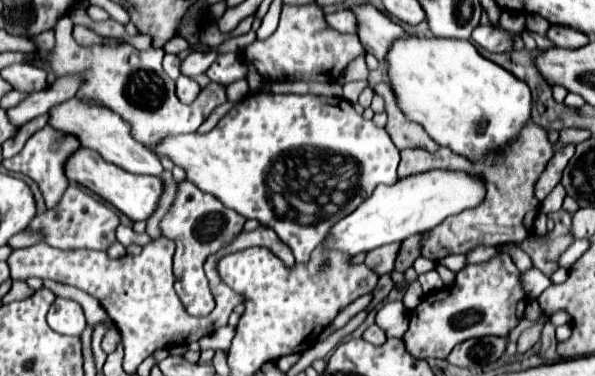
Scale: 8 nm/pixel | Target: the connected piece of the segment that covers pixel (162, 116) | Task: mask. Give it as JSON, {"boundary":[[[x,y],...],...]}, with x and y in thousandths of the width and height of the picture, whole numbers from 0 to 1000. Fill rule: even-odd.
{"boundary":[[[104,45],[94,72],[94,125],[84,141],[67,141],[71,162],[64,173],[77,189],[91,189],[97,205],[111,194],[141,194],[131,263],[151,258],[178,279],[222,332],[222,364],[259,391],[286,359],[326,354],[366,279],[380,274],[380,231],[370,221],[350,221],[323,279],[303,274],[292,247],[292,215],[272,184],[272,152],[272,130],[232,136],[218,114],[202,125],[134,125],[121,98],[118,45]]]}

